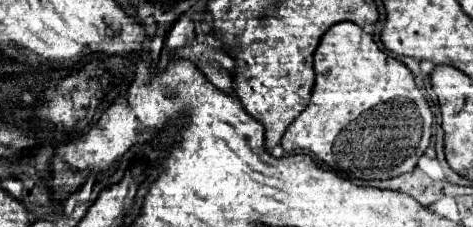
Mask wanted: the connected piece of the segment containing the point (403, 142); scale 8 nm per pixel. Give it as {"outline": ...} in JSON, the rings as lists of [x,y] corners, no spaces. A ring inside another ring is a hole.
{"outline":[[[343,21],[321,37],[315,51],[315,75],[317,79],[307,109],[287,127],[281,139],[285,153],[307,149],[325,161],[333,171],[339,171],[351,179],[391,179],[415,169],[431,139],[433,113],[405,63],[381,51],[371,33],[351,21]],[[347,125],[349,141],[337,141],[339,133]]]}

